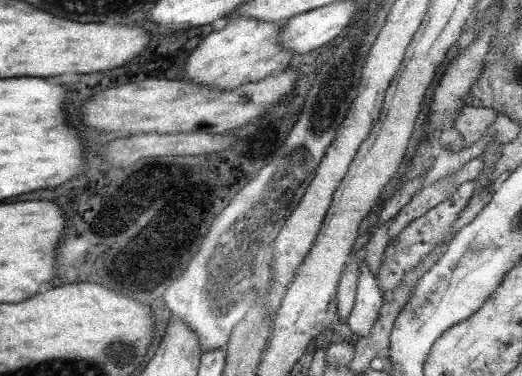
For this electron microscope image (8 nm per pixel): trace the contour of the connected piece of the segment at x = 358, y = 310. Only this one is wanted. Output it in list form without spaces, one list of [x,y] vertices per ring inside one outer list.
[[[362,257],[358,259],[358,272],[354,304],[345,321],[348,322],[351,332],[364,337],[368,336],[385,295],[376,286],[375,276]]]

